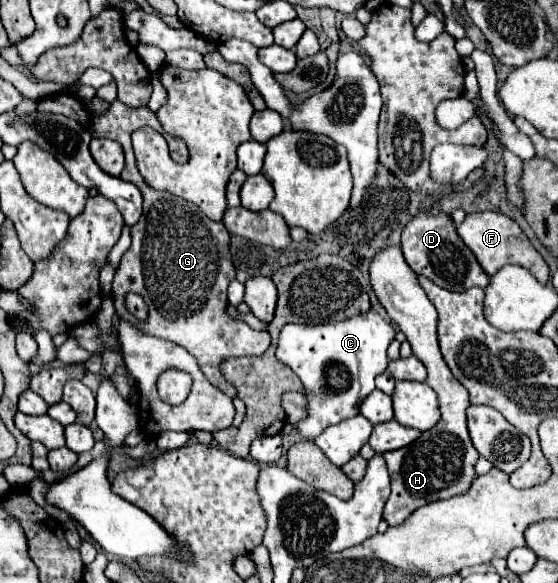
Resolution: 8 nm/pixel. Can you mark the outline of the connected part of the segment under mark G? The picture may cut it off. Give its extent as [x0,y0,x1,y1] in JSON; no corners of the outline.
[89,101,271,395]

